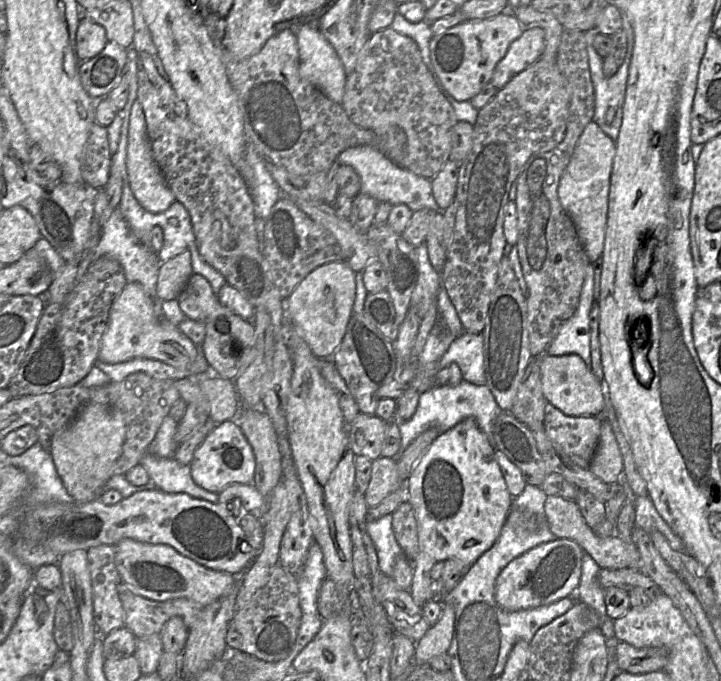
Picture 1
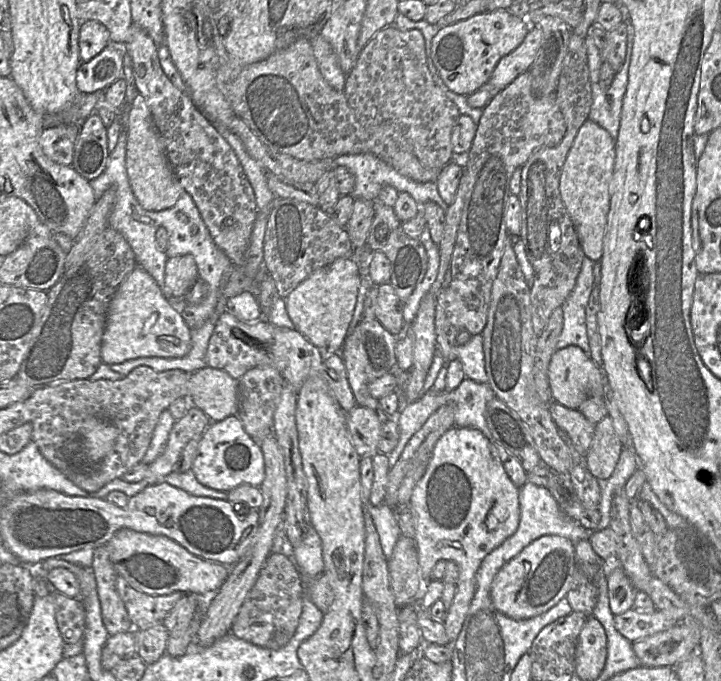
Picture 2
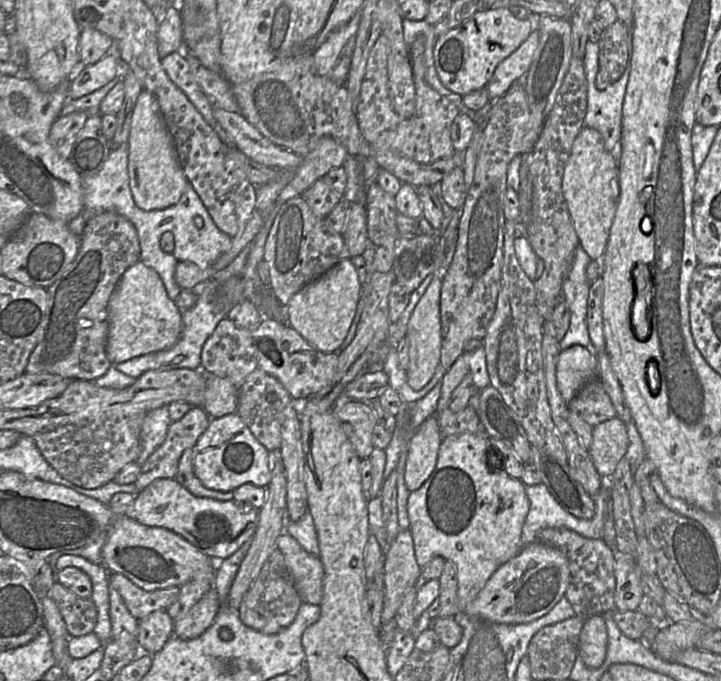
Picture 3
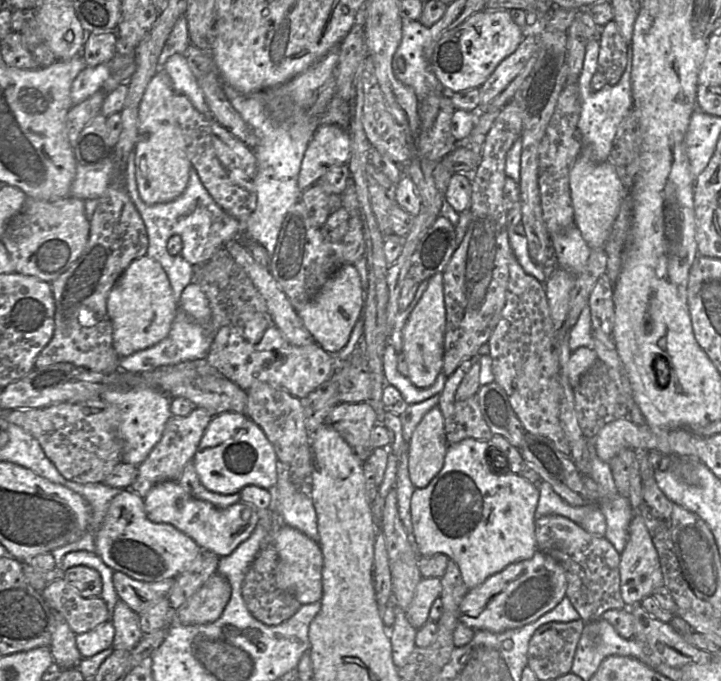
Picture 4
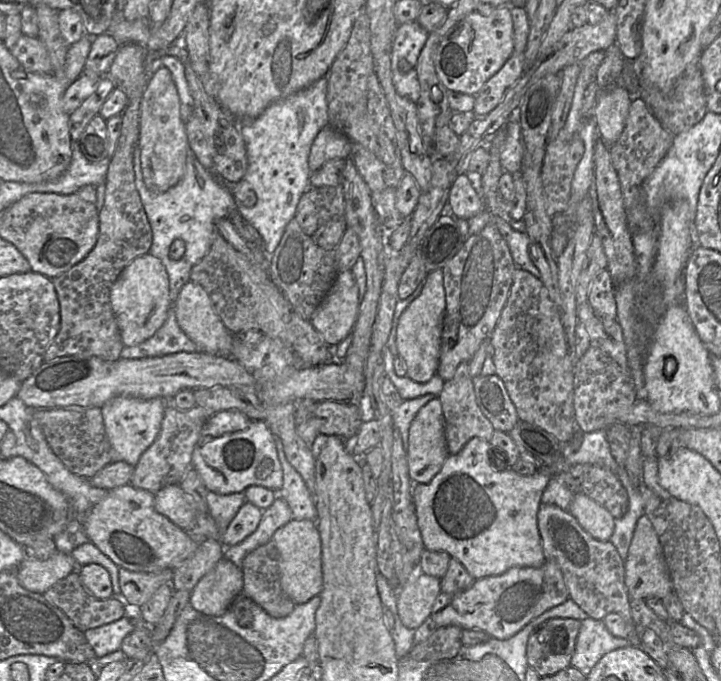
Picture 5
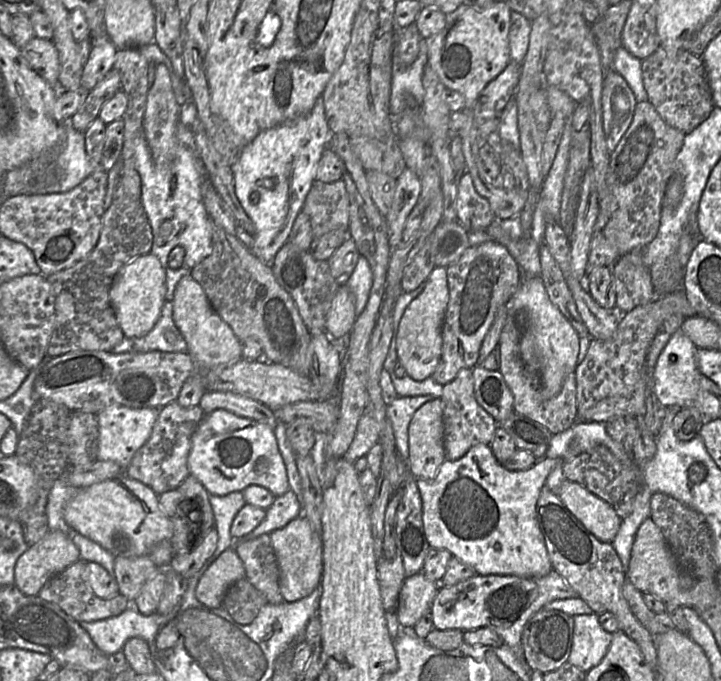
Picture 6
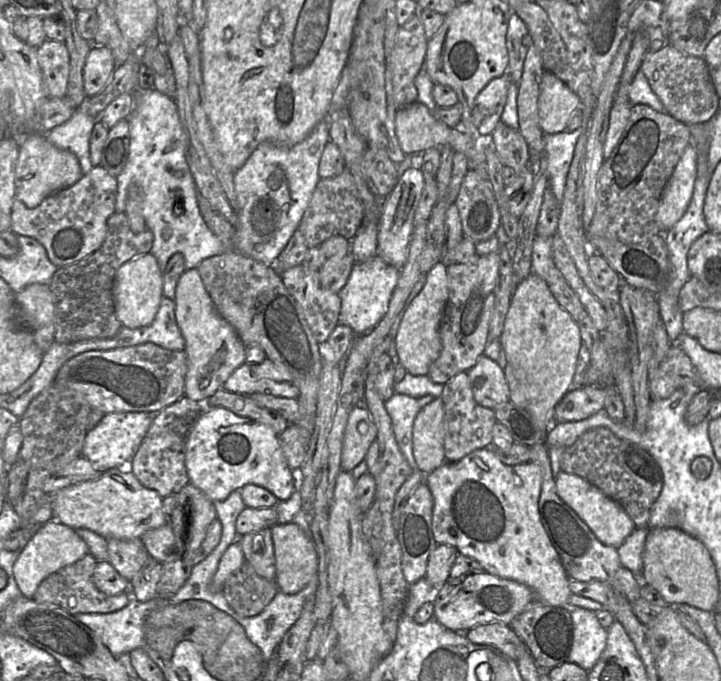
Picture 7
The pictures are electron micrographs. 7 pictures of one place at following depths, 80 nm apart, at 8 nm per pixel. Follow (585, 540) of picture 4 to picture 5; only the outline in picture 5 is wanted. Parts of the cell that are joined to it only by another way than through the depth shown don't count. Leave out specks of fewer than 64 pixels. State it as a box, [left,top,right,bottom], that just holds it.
[537,504,638,647]

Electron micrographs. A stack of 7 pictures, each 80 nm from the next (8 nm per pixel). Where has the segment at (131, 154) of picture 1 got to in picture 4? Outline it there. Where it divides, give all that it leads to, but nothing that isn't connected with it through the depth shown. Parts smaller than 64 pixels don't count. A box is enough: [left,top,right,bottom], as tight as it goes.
[134,69,191,205]

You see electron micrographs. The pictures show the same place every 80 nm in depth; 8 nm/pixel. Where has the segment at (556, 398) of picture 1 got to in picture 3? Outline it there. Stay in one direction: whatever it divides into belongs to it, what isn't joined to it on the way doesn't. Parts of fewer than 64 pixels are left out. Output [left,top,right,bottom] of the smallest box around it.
[557,345,598,403]

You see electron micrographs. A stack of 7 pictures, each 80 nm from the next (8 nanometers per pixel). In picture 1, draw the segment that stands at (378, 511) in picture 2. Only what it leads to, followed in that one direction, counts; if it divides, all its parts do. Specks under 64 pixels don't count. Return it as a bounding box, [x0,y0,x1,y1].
[366,514,403,578]

